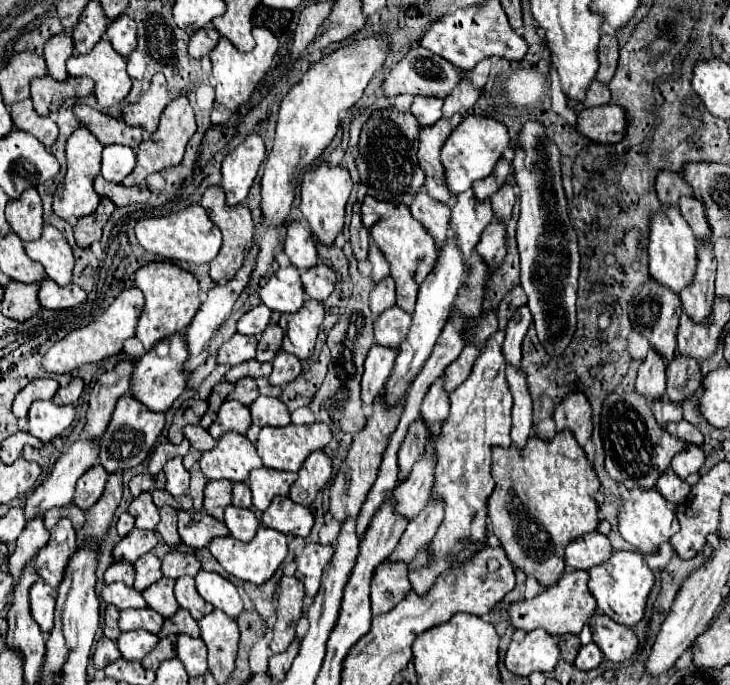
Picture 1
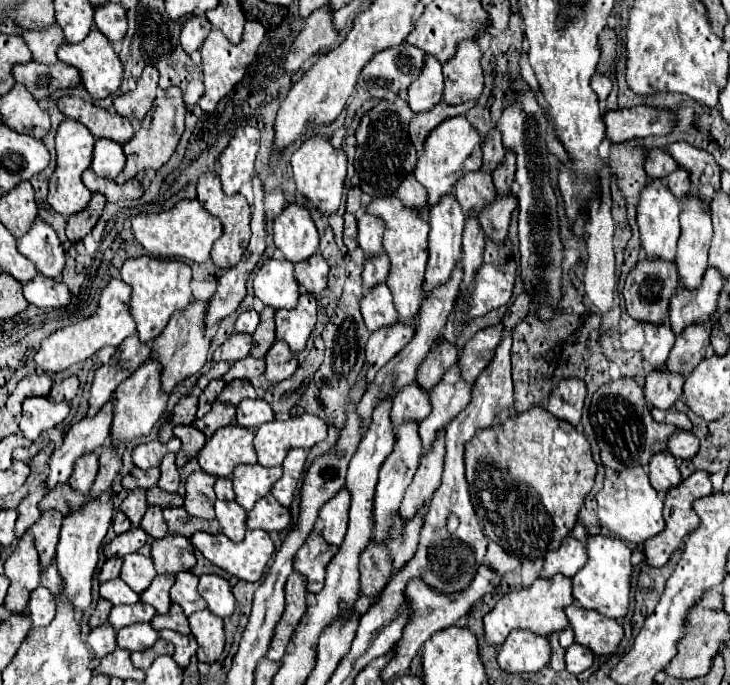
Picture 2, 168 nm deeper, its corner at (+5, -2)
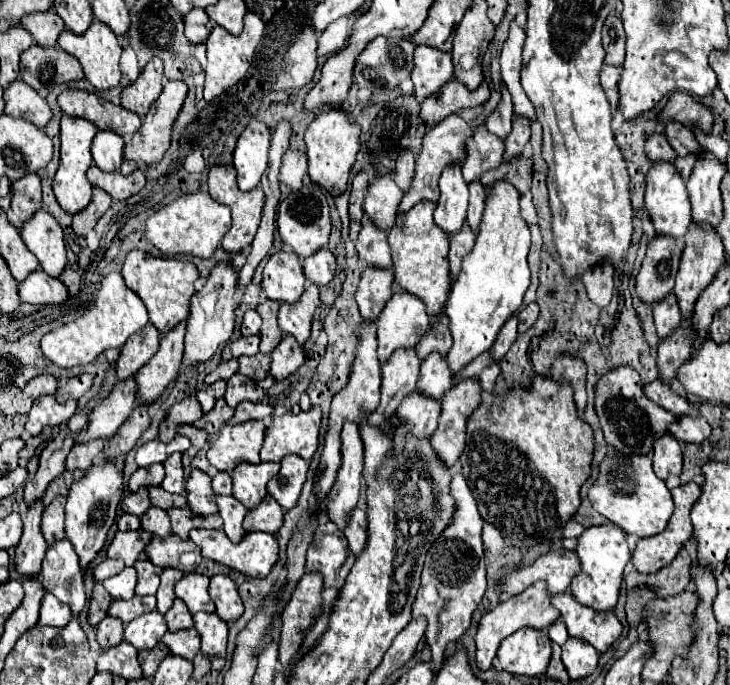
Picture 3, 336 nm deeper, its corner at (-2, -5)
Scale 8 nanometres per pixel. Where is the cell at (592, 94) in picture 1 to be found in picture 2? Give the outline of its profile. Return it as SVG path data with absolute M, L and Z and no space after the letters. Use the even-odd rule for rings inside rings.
M596 73L596 75L592 77L592 89L596 91L598 99L604 101L604 99L608 97L610 89L612 89L612 81L608 79L608 75L600 75L600 73Z

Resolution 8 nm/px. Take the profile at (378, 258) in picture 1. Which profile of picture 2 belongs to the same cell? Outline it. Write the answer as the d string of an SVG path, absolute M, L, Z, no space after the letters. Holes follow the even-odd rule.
M362 209L358 213L358 245L366 255L380 255L384 251L382 233L384 233L384 221Z

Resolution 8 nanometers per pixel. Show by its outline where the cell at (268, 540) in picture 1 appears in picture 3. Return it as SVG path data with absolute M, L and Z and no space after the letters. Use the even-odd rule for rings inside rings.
M191 530L189 538L201 548L203 558L209 558L209 560L215 560L223 566L229 566L229 568L245 574L247 578L265 578L271 572L273 564L277 562L279 544L277 544L275 536L271 536L271 534L247 532L239 544L233 544L227 538L227 534L223 534L223 530Z

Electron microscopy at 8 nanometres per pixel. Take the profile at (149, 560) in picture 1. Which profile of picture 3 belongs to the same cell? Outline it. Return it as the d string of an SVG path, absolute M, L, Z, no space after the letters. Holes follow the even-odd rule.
M143 558L143 560L137 560L135 566L137 570L137 588L135 588L135 594L137 596L149 596L149 594L155 594L157 588L159 588L159 576L161 576L161 568L155 566L151 560Z

